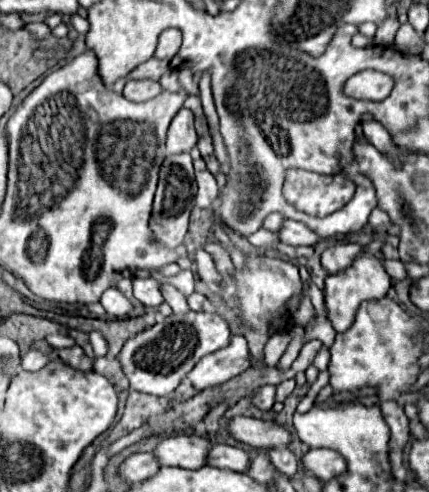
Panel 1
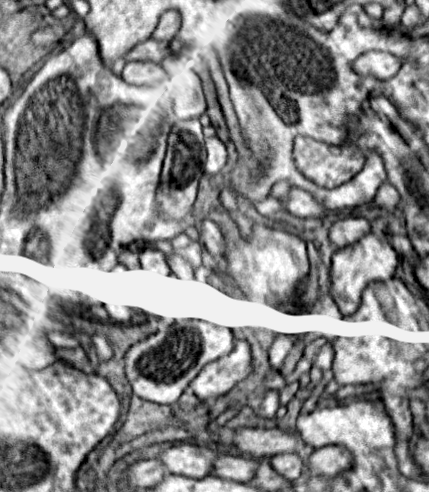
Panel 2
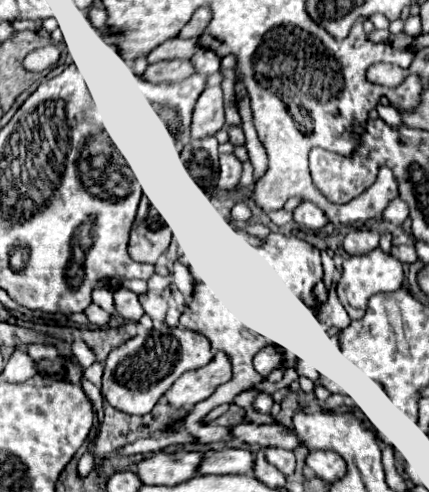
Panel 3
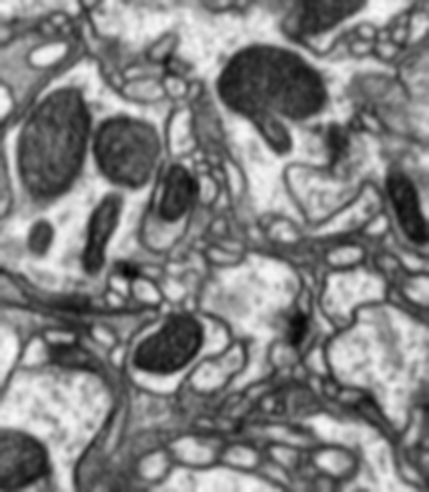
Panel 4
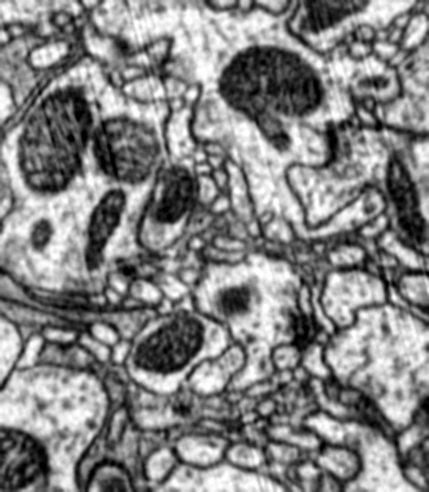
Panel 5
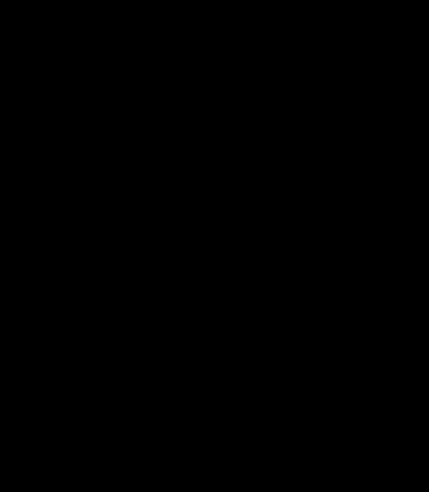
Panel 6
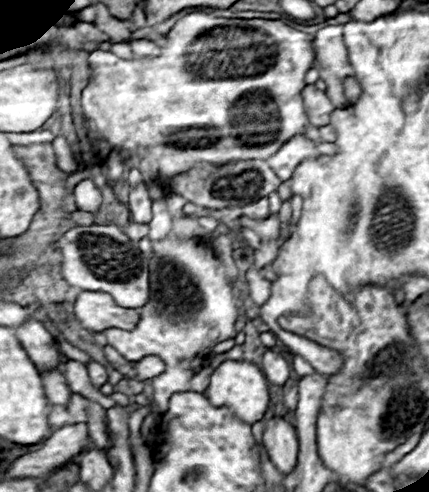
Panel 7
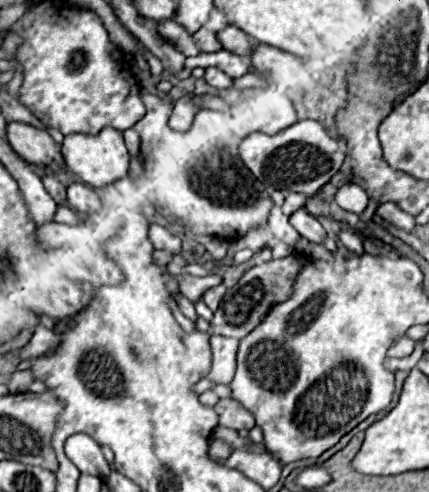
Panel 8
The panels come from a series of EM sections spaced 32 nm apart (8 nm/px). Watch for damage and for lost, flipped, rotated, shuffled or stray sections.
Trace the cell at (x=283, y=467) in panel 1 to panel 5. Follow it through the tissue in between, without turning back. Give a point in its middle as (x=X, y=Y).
(x=285, y=453)

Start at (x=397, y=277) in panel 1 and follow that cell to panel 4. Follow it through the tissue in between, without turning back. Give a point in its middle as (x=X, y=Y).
(x=386, y=263)

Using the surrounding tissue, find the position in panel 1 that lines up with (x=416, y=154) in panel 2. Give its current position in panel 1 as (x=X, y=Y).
(x=408, y=180)

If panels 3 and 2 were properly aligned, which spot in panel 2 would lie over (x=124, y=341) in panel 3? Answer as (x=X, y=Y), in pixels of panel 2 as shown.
(x=146, y=335)

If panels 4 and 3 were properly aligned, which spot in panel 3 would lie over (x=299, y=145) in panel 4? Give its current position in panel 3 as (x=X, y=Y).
(x=322, y=128)

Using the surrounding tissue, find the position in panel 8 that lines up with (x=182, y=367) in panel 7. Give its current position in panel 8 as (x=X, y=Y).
(x=156, y=139)

